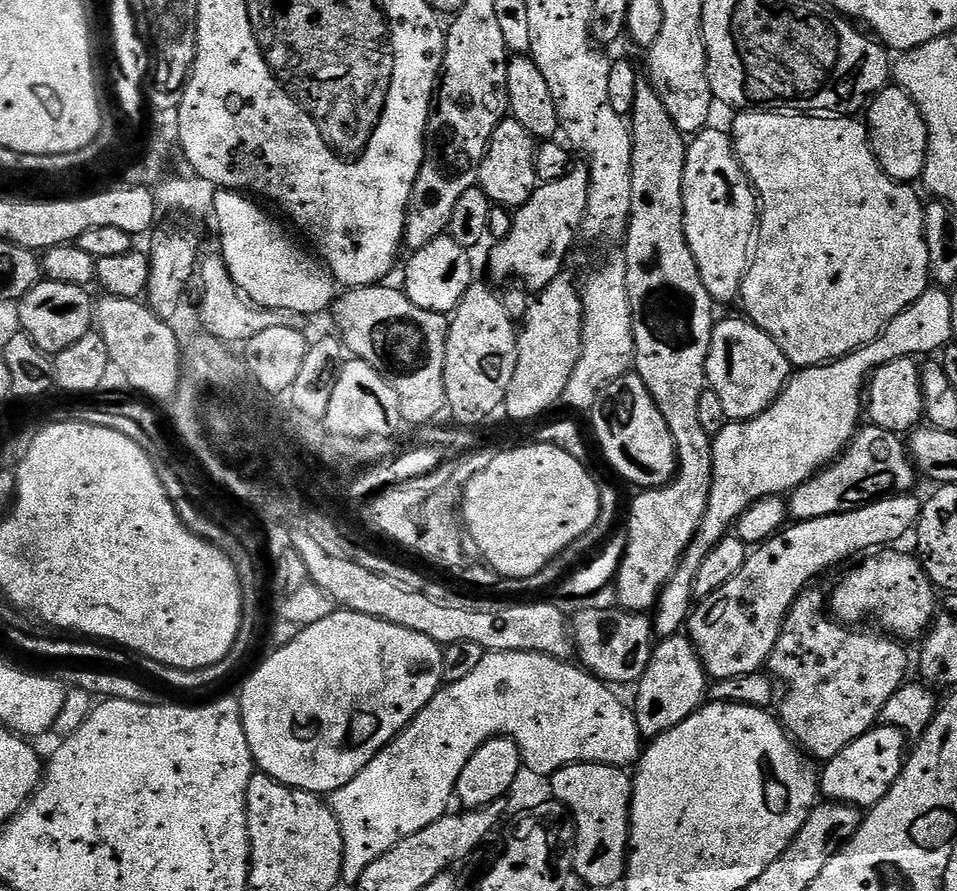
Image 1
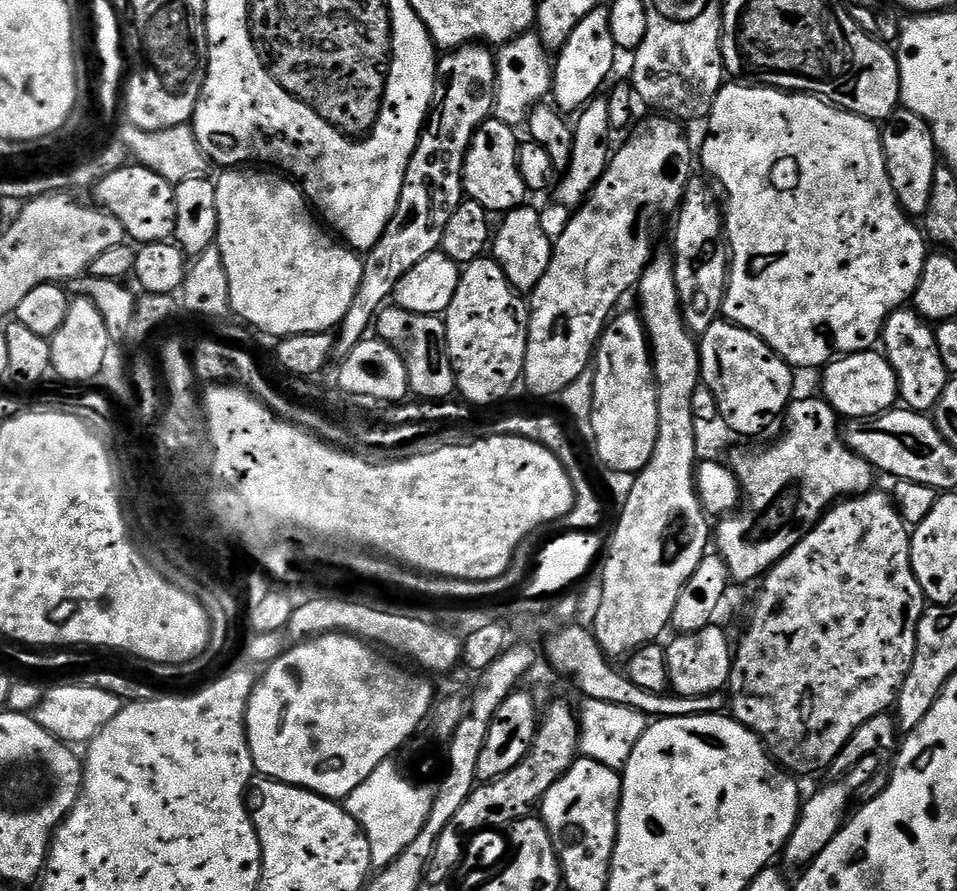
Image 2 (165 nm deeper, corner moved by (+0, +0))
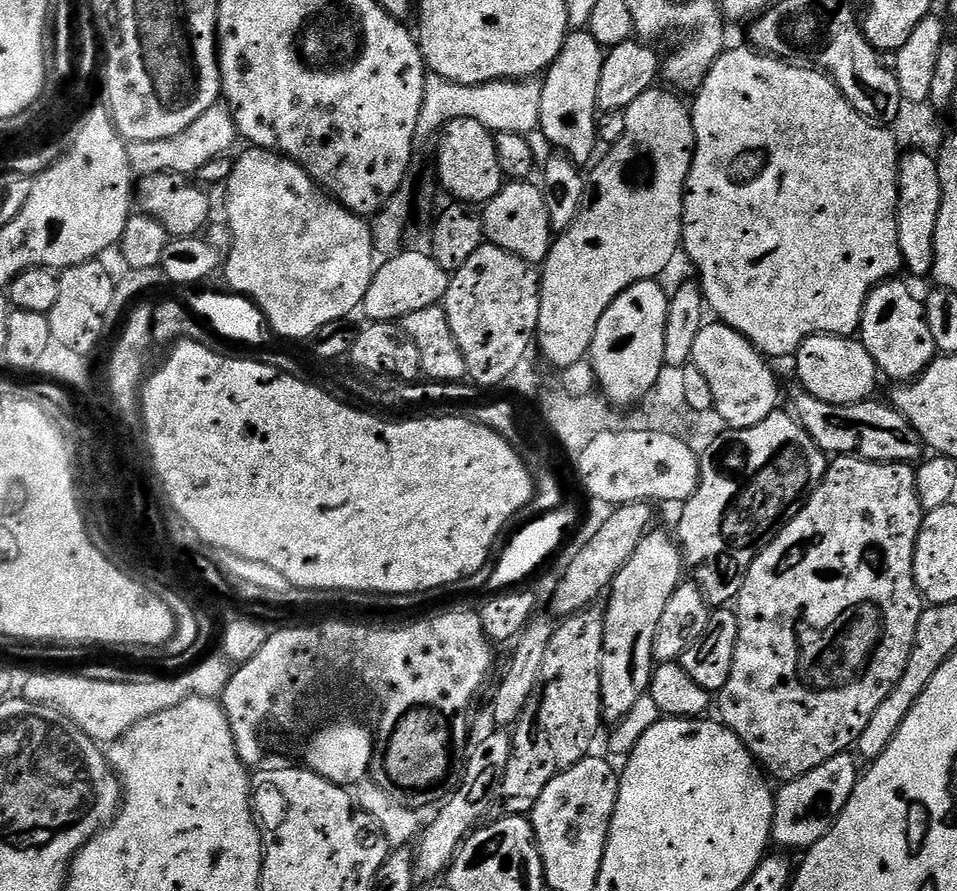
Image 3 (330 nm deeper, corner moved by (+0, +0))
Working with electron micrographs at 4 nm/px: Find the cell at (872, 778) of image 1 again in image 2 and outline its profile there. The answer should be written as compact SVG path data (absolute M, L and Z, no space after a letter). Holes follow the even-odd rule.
M879 755L862 758L858 762L858 766L854 766L842 778L833 779L831 781L833 784L822 785L809 800L807 797L801 803L800 816L796 819L796 825L790 834L790 838L784 844L782 860L785 860L788 864L807 866L815 860L818 854L822 854L822 850L826 850L826 846L830 846L830 842L837 836L840 829L846 823L846 817L850 812L848 803L851 802L852 795L863 784L868 784L875 778L876 771L880 768L880 759Z

